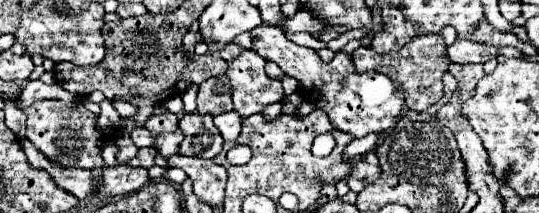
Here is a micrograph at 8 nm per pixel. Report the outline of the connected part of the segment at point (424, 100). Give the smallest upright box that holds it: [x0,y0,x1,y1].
[353,33,449,111]

